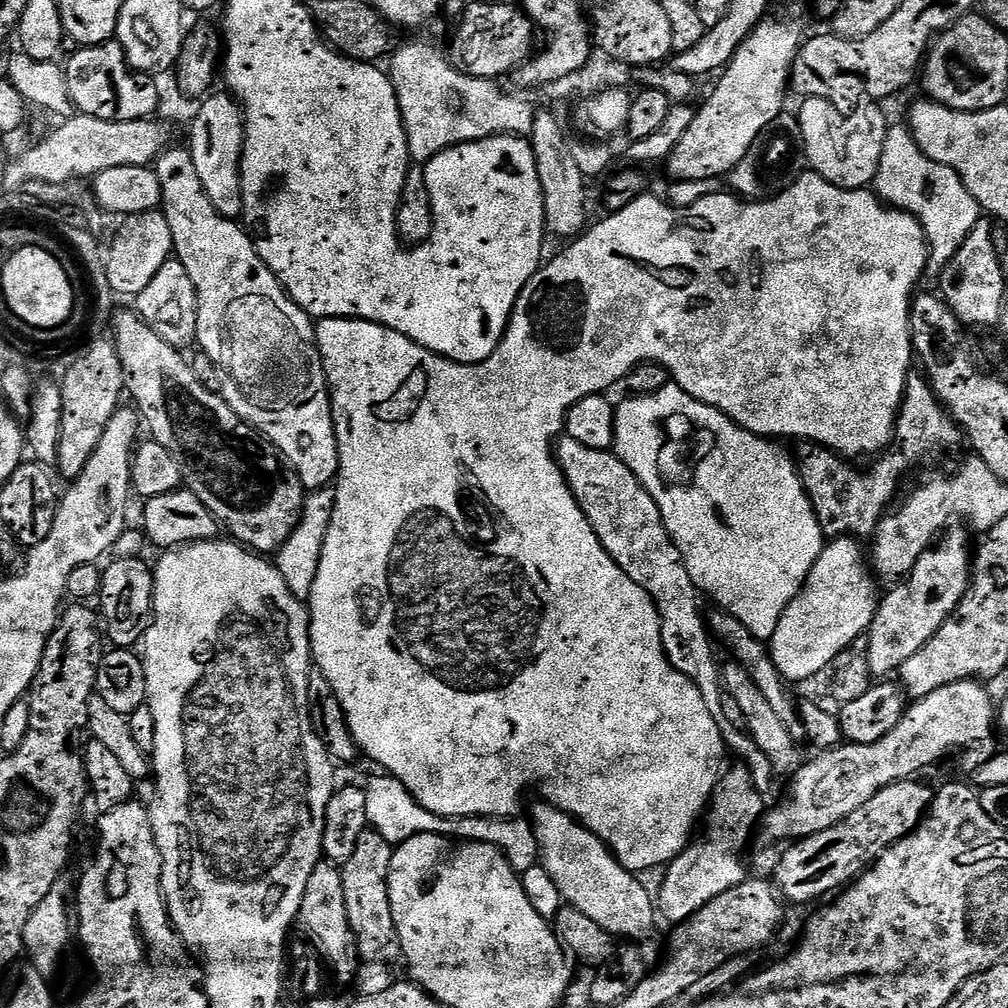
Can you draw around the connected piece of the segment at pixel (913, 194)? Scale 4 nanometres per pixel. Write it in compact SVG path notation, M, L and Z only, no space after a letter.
M893 123L889 127L888 137L882 146L880 165L876 171L874 191L885 204L899 208L902 212L909 212L923 226L930 253L928 257L929 271L939 274L954 258L964 239L974 230L974 226L981 223L982 209L970 194L970 190L966 190L962 178L958 178L958 174L954 170L950 170L950 166L942 166L938 162L926 158L926 154L918 146L918 142L913 138L911 131L903 123L900 124Z

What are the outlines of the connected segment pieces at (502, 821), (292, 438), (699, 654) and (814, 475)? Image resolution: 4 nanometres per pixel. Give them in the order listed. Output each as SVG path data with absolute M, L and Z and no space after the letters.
M379 774L366 784L366 818L368 828L371 831L382 834L386 842L393 846L406 842L418 834L434 834L435 836L446 836L455 838L460 842L473 840L479 844L494 846L510 862L510 866L518 874L537 867L540 847L536 841L536 835L531 823L521 818L493 818L491 816L457 816L449 818L439 816L430 810L423 808L408 788L394 777L387 774Z
M169 147L168 151L161 154L156 160L154 169L157 174L158 182L161 183L161 196L163 199L162 211L166 216L166 221L170 224L173 231L173 253L175 259L179 260L182 266L186 266L186 274L190 274L190 282L194 282L196 291L196 313L198 322L196 323L196 344L199 351L205 356L209 356L218 366L220 375L224 377L224 400L234 410L234 414L242 417L247 424L251 424L269 444L273 444L281 456L291 464L292 469L298 474L302 486L308 492L319 492L321 488L327 488L335 481L336 471L340 469L338 462L338 446L336 445L336 431L332 421L332 393L328 391L328 379L324 363L320 357L320 347L316 341L316 324L313 317L307 316L301 308L293 302L288 293L285 292L278 278L262 262L258 254L253 237L237 221L227 220L225 216L220 216L218 210L214 210L214 202L206 198L202 190L202 181L198 178L198 169L194 166L194 158L187 147Z
M565 435L555 445L554 455L578 506L586 514L590 526L594 526L594 534L598 534L610 558L614 558L618 567L634 578L634 582L638 582L638 586L642 586L642 590L646 590L656 604L660 612L662 646L670 666L698 686L702 702L706 702L706 710L710 710L714 722L718 724L725 745L741 756L739 759L747 765L754 786L760 795L768 798L775 790L777 780L770 758L766 758L751 736L732 725L723 713L725 693L720 678L721 665L716 664L716 652L712 649L714 640L706 616L700 613L702 596L690 578L690 570L686 570L682 554L678 554L678 546L674 546L662 522L662 514L654 498L650 498L642 482L638 482L624 460L616 457L615 451L590 450L590 446L582 446L582 442L574 442L574 438Z
M912 374L904 388L904 401L900 403L900 415L896 418L894 443L875 461L877 464L873 468L859 472L848 465L851 463L845 457L831 452L829 448L811 442L801 443L798 455L800 480L808 492L825 537L875 537L877 526L893 507L892 499L900 488L900 475L943 452L954 451L960 440L962 444L961 429L948 409L936 399L927 379L923 375Z

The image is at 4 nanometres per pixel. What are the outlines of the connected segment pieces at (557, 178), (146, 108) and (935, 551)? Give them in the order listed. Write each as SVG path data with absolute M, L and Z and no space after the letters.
M537 111L536 121L530 133L534 158L538 162L538 178L542 182L544 195L544 222L549 233L575 238L589 227L588 188L586 179L574 162L573 145L568 142L562 125L552 112Z
M113 38L105 44L90 44L75 49L77 52L63 65L66 86L70 86L70 98L77 113L90 118L102 118L106 122L134 122L157 115L158 92L153 77L132 71L120 41Z
M952 526L939 537L938 543L929 548L918 558L912 573L906 577L903 582L897 583L893 592L883 593L882 599L876 606L876 617L872 619L872 625L866 633L868 640L868 650L866 657L869 664L869 670L873 677L888 678L904 665L906 658L914 658L930 638L951 618L952 612L962 602L969 584L972 582L972 569L974 567L974 540L970 537L969 529L964 526Z

